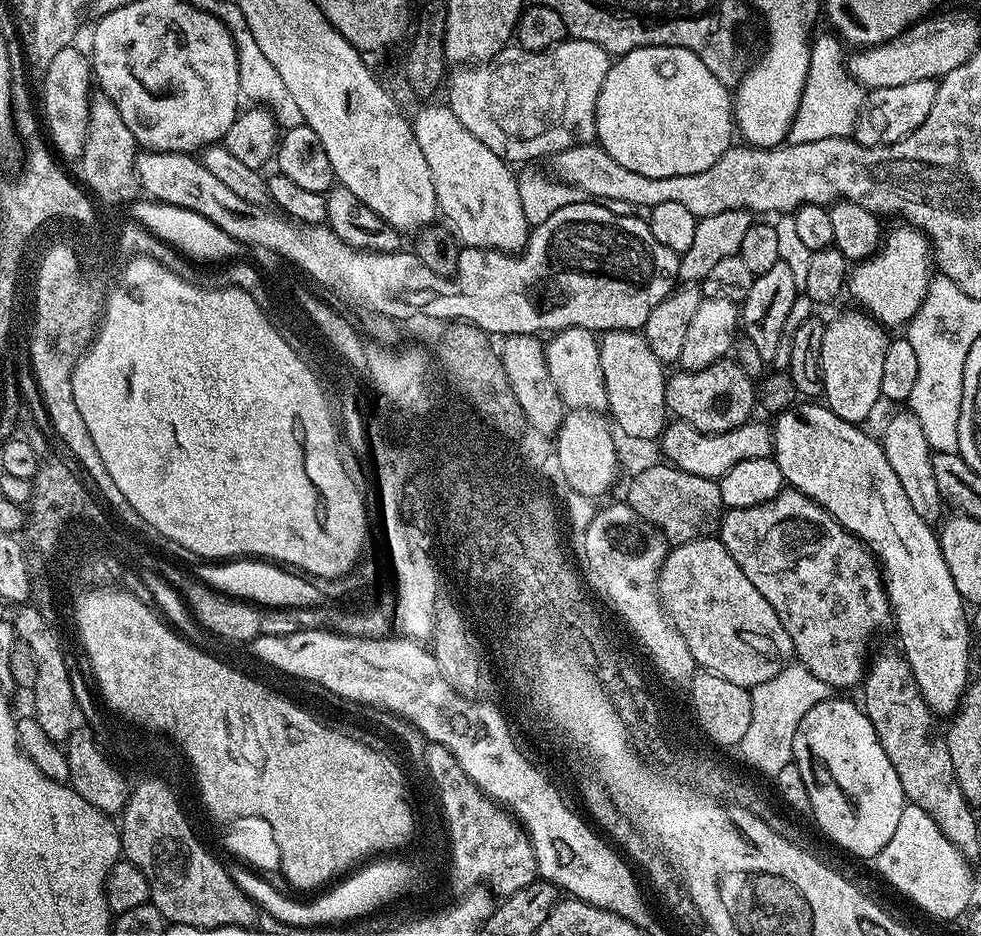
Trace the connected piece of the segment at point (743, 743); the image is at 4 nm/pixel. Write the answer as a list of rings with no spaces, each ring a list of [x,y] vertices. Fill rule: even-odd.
[[[785,666],[776,676],[751,689],[752,706],[746,716],[744,736],[738,742],[740,752],[768,778],[775,778],[785,761],[780,757],[780,744],[787,745],[790,729],[797,724],[815,704],[829,699],[830,689],[826,682],[814,678],[810,670],[802,666]]]

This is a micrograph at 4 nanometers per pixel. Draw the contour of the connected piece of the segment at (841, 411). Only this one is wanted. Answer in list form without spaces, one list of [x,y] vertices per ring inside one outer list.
[[[844,312],[837,320],[828,320],[824,337],[822,338],[822,358],[820,359],[820,373],[824,390],[822,393],[823,403],[838,418],[857,426],[863,425],[864,419],[876,408],[876,403],[881,403],[882,397],[882,361],[886,358],[886,346],[890,336],[887,331],[875,319],[872,319],[867,313]]]

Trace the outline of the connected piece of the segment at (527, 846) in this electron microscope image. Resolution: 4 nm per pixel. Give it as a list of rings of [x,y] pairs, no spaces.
[[[429,743],[422,764],[428,767],[428,776],[440,795],[442,824],[445,829],[448,827],[446,852],[450,857],[450,868],[452,864],[453,886],[459,890],[487,886],[497,897],[503,898],[537,883],[536,859],[528,837],[505,809],[468,781],[468,775],[458,766],[450,750],[441,744]]]

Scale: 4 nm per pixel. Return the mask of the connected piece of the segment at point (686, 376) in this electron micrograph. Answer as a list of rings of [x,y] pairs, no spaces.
[[[725,358],[706,366],[702,370],[693,372],[677,371],[677,376],[669,375],[664,386],[664,402],[668,405],[669,413],[679,423],[688,424],[700,432],[718,434],[726,430],[734,430],[738,426],[749,423],[753,419],[752,407],[755,409],[758,404],[758,388],[750,377],[744,373],[740,364],[735,364],[732,358]]]

